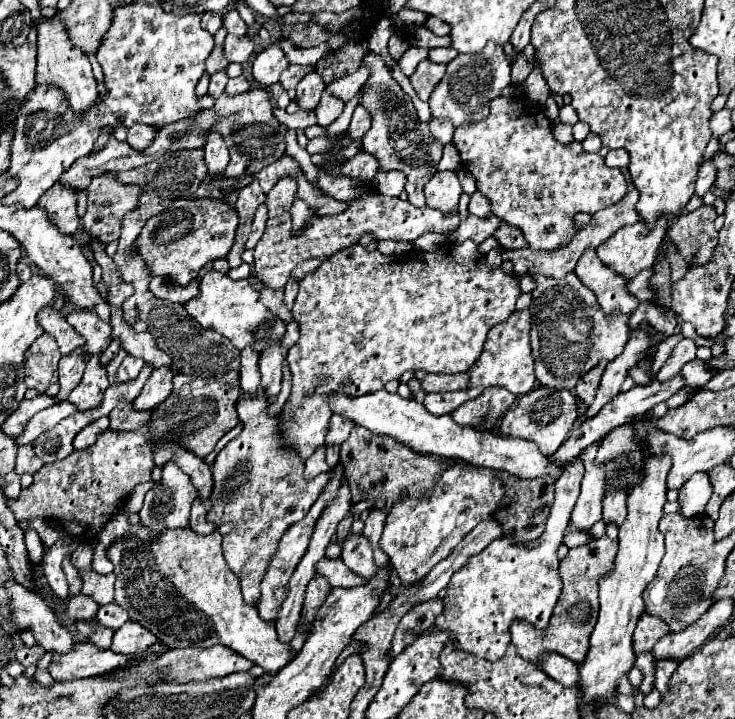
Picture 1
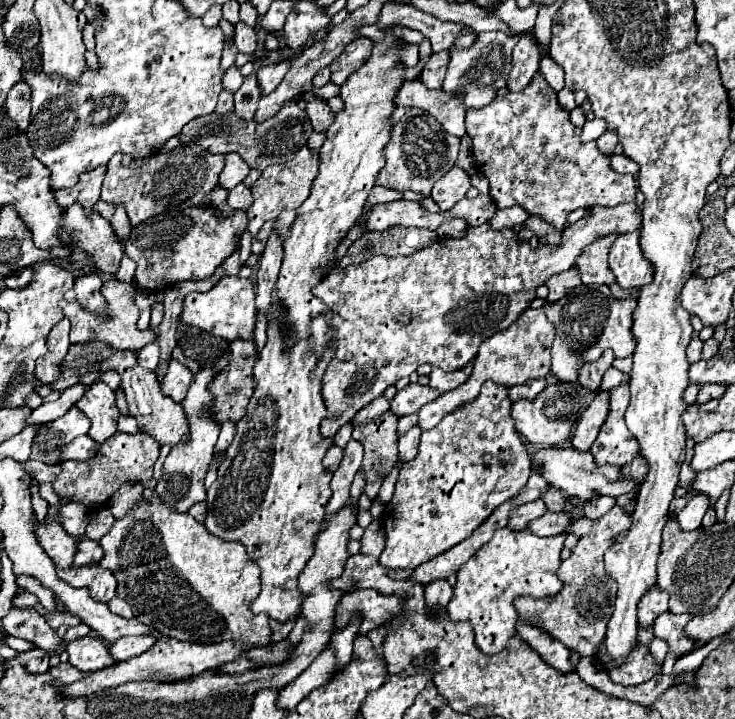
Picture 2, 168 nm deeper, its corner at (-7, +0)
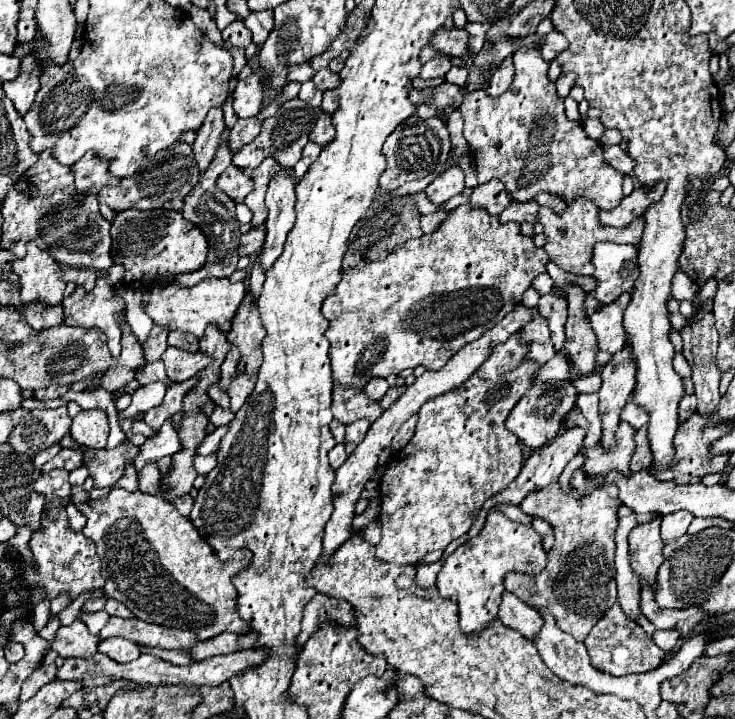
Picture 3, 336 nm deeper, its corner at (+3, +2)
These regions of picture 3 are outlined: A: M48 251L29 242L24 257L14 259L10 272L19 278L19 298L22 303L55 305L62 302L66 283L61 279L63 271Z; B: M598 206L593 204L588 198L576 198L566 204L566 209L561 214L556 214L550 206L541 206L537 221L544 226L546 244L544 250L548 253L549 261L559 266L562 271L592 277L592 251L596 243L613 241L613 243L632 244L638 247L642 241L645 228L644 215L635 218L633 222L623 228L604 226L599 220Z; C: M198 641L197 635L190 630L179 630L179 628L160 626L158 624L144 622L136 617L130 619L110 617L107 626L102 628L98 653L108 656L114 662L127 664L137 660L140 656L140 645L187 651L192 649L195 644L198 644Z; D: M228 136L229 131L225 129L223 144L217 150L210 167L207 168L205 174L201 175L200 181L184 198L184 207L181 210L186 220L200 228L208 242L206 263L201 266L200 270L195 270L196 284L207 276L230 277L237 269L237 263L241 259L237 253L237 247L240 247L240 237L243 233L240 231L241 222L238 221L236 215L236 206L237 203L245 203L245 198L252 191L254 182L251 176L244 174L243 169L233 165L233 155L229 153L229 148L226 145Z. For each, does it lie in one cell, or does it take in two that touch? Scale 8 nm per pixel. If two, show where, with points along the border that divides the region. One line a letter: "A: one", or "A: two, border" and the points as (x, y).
A: one
B: one
C: two, border (101, 639), (121, 636), (132, 639), (139, 645)
D: two, border (232, 165), (217, 178), (216, 184), (223, 193), (236, 203)

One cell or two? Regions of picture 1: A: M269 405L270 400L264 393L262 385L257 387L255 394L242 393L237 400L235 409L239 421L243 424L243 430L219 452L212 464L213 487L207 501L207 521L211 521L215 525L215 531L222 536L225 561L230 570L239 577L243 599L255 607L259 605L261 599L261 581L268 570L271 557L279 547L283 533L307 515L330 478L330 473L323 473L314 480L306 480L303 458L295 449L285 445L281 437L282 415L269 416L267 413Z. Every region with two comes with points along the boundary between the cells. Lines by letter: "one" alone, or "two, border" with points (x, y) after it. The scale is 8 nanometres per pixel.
A: one

